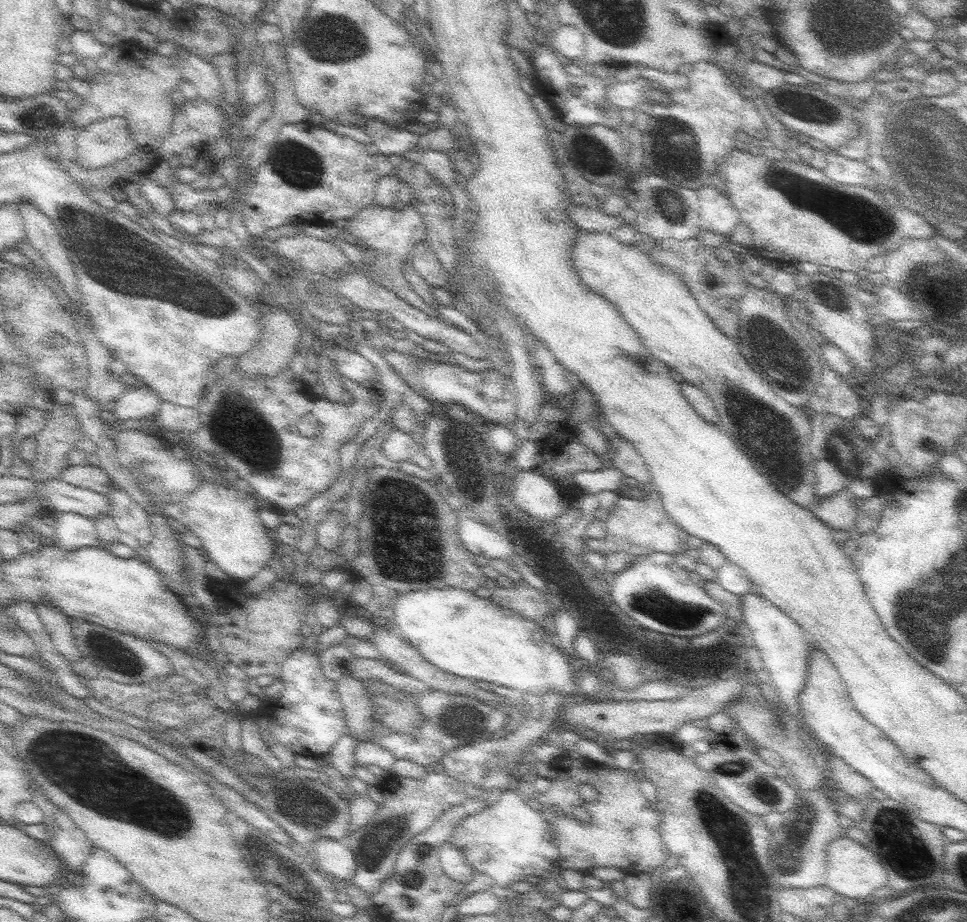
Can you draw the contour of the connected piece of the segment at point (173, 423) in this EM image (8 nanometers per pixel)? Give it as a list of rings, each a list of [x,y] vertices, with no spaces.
[[[161,402],[159,412],[155,416],[155,422],[159,424],[159,428],[165,432],[173,432],[173,430],[191,430],[197,432],[199,428],[199,414],[193,408],[185,408],[185,406],[177,406],[171,402]]]

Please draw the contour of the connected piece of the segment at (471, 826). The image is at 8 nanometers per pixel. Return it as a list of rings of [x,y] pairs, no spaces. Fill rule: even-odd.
[[[511,790],[503,792],[497,804],[463,818],[451,836],[451,844],[461,850],[473,872],[487,874],[493,884],[501,888],[513,882],[523,882],[525,876],[541,878],[551,866],[557,866],[559,860],[559,848],[545,814],[535,802],[523,802]]]

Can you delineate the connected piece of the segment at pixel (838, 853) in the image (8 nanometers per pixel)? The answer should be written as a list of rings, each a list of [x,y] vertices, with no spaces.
[[[841,834],[825,850],[827,850],[827,884],[825,886],[829,886],[831,890],[835,890],[837,894],[841,894],[843,898],[847,898],[847,902],[861,900],[861,902],[867,904],[871,900],[871,894],[875,890],[879,890],[879,888],[883,888],[883,886],[889,884],[887,872],[879,864],[877,854],[871,852],[869,848],[861,846],[855,836]]]

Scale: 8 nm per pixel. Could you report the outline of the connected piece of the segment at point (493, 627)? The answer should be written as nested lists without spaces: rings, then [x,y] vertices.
[[[455,586],[429,588],[397,596],[393,600],[393,610],[395,620],[389,626],[393,626],[409,642],[409,646],[413,646],[421,654],[423,660],[447,674],[483,680],[485,684],[493,682],[527,694],[557,692],[563,696],[573,696],[573,690],[577,690],[577,684],[573,684],[573,676],[569,670],[569,658],[555,642],[547,640],[543,626],[515,610],[495,604],[491,598],[479,598],[473,592]]]

